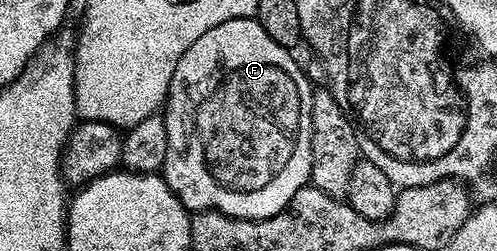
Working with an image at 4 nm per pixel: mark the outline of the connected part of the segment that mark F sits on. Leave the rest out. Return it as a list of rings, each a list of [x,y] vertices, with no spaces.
[[[256,18],[232,19],[215,25],[215,29],[207,29],[195,45],[191,45],[183,53],[183,57],[175,65],[175,73],[171,77],[169,94],[163,104],[165,128],[167,129],[167,153],[163,178],[165,184],[179,197],[186,211],[221,211],[232,219],[266,219],[279,213],[295,197],[300,187],[306,186],[311,179],[311,101],[315,90],[314,84],[309,84],[307,76],[301,72],[301,67],[292,59],[290,52],[281,47],[267,35],[263,25]]]

